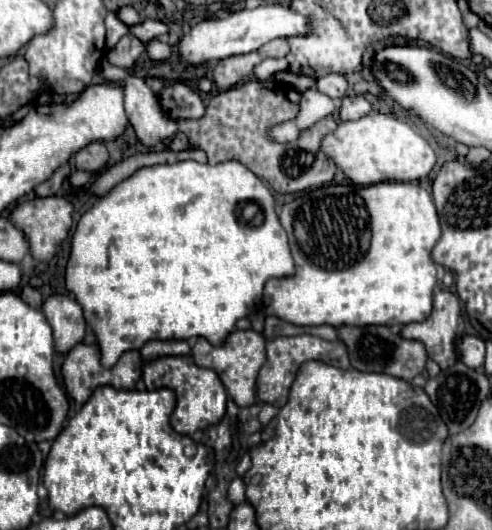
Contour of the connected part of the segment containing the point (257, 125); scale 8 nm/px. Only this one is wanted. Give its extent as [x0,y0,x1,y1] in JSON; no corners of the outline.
[179,80,339,194]

